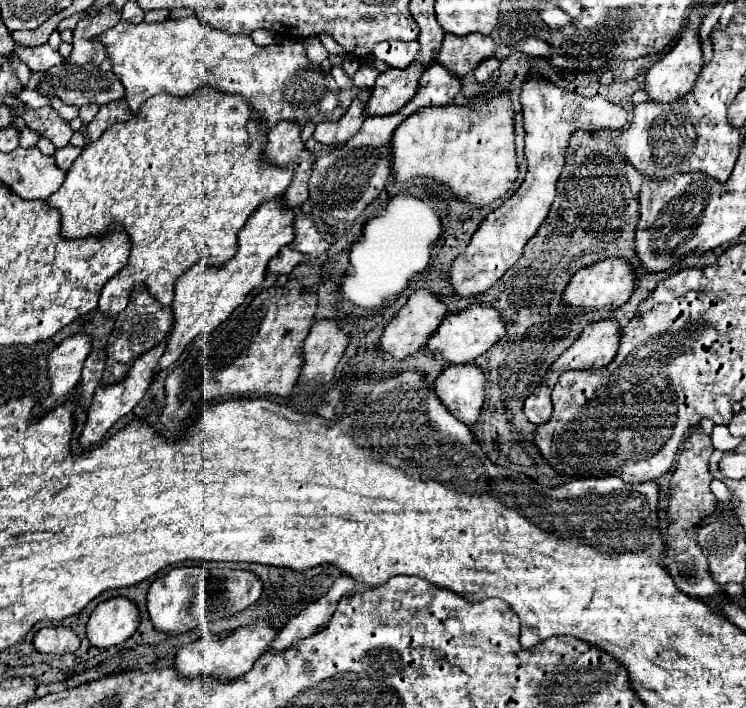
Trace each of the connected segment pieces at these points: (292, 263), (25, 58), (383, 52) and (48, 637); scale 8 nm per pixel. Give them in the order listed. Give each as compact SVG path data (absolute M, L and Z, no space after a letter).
M283 247L283 249L279 251L279 255L269 261L269 271L271 271L271 273L277 273L277 275L281 275L281 273L291 273L304 259L303 253L291 247Z
M15 43L13 53L15 53L23 63L27 63L29 69L35 71L35 73L37 73L37 71L47 71L49 67L59 65L59 63L63 61L61 55L59 55L55 49L51 49L47 43L45 43L45 45L37 45L37 47L25 47L25 45Z
M385 41L385 43L379 43L373 51L373 57L379 59L379 61L373 61L373 66L380 73L390 67L405 69L415 59L417 53L419 53L417 41L409 41L409 43L405 43L405 41Z
M43 627L35 639L33 639L33 645L37 651L41 653L55 653L55 655L63 655L63 653L69 653L69 651L77 651L79 645L81 645L81 639L77 637L77 633L69 627Z

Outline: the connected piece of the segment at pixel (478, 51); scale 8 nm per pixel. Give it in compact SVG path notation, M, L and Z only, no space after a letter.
M447 33L435 61L441 63L445 69L453 71L453 75L463 77L493 53L495 53L495 43L489 35L473 33L473 35L457 37Z

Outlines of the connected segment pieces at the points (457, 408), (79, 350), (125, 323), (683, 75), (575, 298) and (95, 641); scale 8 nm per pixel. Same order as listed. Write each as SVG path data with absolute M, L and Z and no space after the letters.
M475 363L447 365L437 377L437 395L445 407L467 427L475 425L485 401L485 377Z
M77 333L67 337L59 347L55 347L49 355L49 377L51 377L51 395L43 403L43 407L51 407L57 399L65 397L73 391L73 387L81 381L81 369L91 353L91 337L85 333Z
M143 283L135 285L131 291L131 301L129 301L127 309L119 313L113 335L109 337L109 343L107 343L107 367L103 373L103 383L115 383L121 377L125 377L125 373L129 371L129 365L143 351L161 343L165 339L165 335L171 331L171 325L173 325L173 309L161 307L161 303L157 303L157 299L153 299L149 295L149 291L145 289Z
M693 7L687 27L681 33L681 39L677 41L677 45L661 59L657 61L645 75L645 91L651 95L653 101L659 103L671 103L675 99L679 99L681 95L689 93L693 89L693 83L697 79L697 75L701 73L705 61L703 61L703 53L701 53L701 39L699 39L699 27L703 23L703 11L699 11L699 7Z
M607 257L585 269L579 269L563 293L563 301L575 309L617 309L629 301L637 287L635 269L627 259Z
M113 597L97 605L87 623L87 637L93 647L113 647L127 641L139 627L141 615L127 597Z

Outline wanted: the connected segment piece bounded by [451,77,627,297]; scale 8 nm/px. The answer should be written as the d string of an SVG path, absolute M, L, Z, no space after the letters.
M531 77L523 83L521 105L525 125L525 159L529 171L521 187L483 219L465 253L453 261L451 285L461 297L473 297L487 291L521 257L525 243L537 233L555 199L555 187L565 165L565 149L571 133L577 129L623 129L627 125L627 111L621 105L609 103L599 95L583 97L579 93L571 93L539 77Z

